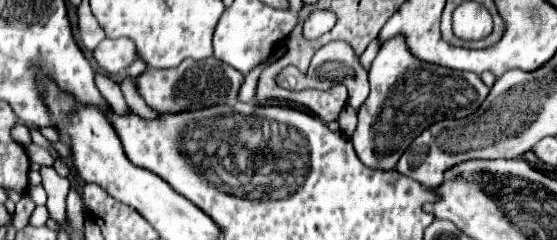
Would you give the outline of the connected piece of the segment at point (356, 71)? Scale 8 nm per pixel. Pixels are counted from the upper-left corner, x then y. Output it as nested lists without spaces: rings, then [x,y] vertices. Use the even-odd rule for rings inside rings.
[[[328,42],[324,44],[312,58],[308,74],[298,76],[278,76],[276,84],[288,90],[302,90],[302,88],[320,88],[328,90],[334,84],[344,84],[348,88],[348,102],[352,108],[360,108],[360,104],[368,98],[368,72],[360,66],[360,60],[354,56],[354,50],[346,42]]]

